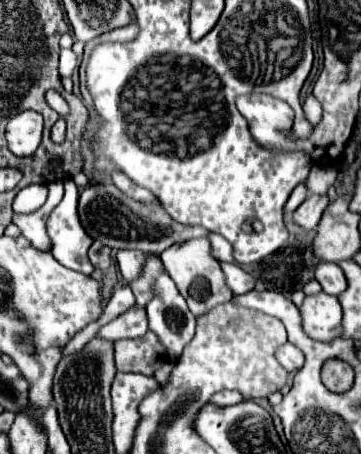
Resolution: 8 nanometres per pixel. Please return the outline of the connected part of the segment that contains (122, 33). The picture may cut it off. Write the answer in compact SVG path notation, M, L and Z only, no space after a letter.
M130 23L126 27L120 27L116 31L110 31L110 33L104 33L100 37L96 37L92 43L88 43L88 47L94 47L98 43L104 43L104 41L132 41L136 35L138 35L138 23Z

